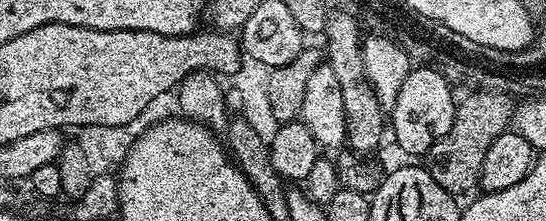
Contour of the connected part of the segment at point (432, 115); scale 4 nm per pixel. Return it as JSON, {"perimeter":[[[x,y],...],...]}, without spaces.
{"perimeter":[[[416,66],[405,77],[405,81],[401,85],[401,93],[397,93],[397,101],[389,109],[390,134],[395,134],[396,145],[405,154],[426,156],[431,146],[437,141],[441,141],[441,137],[445,137],[445,133],[449,133],[449,129],[453,129],[456,106],[456,92],[451,84],[445,81],[445,77],[441,77],[441,73],[433,73],[433,69],[428,67]]]}

